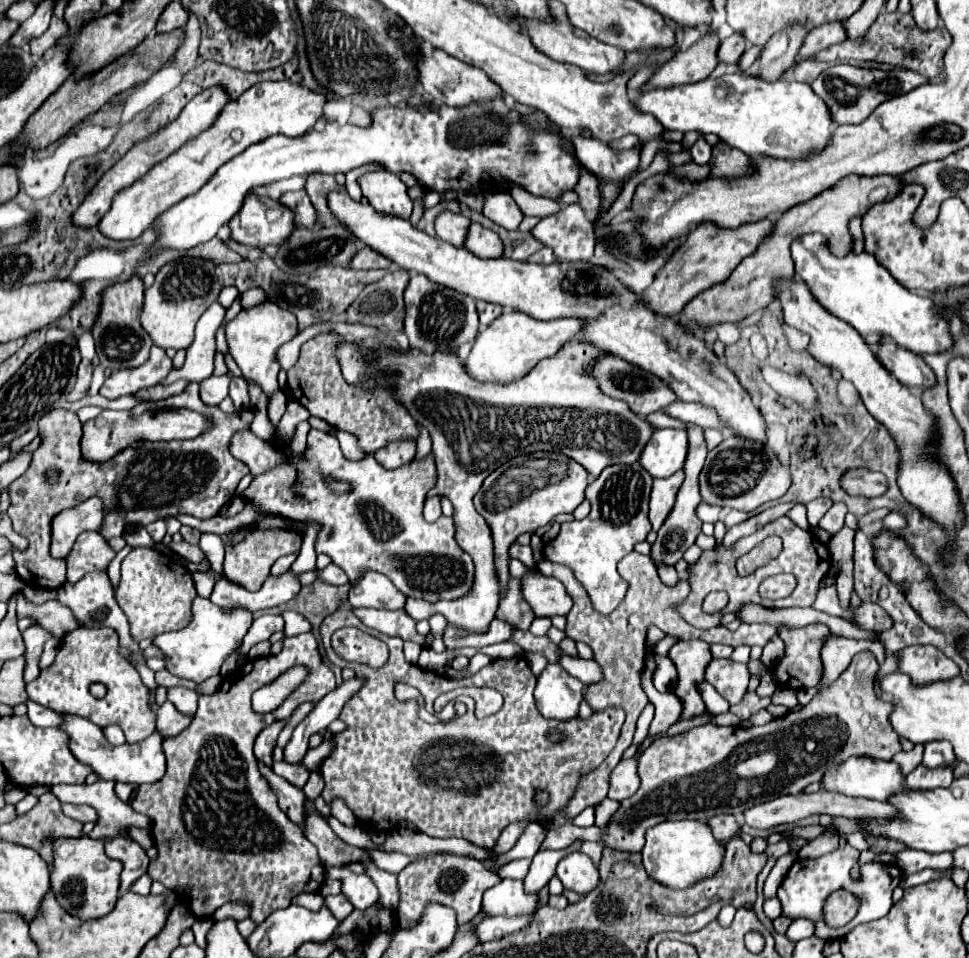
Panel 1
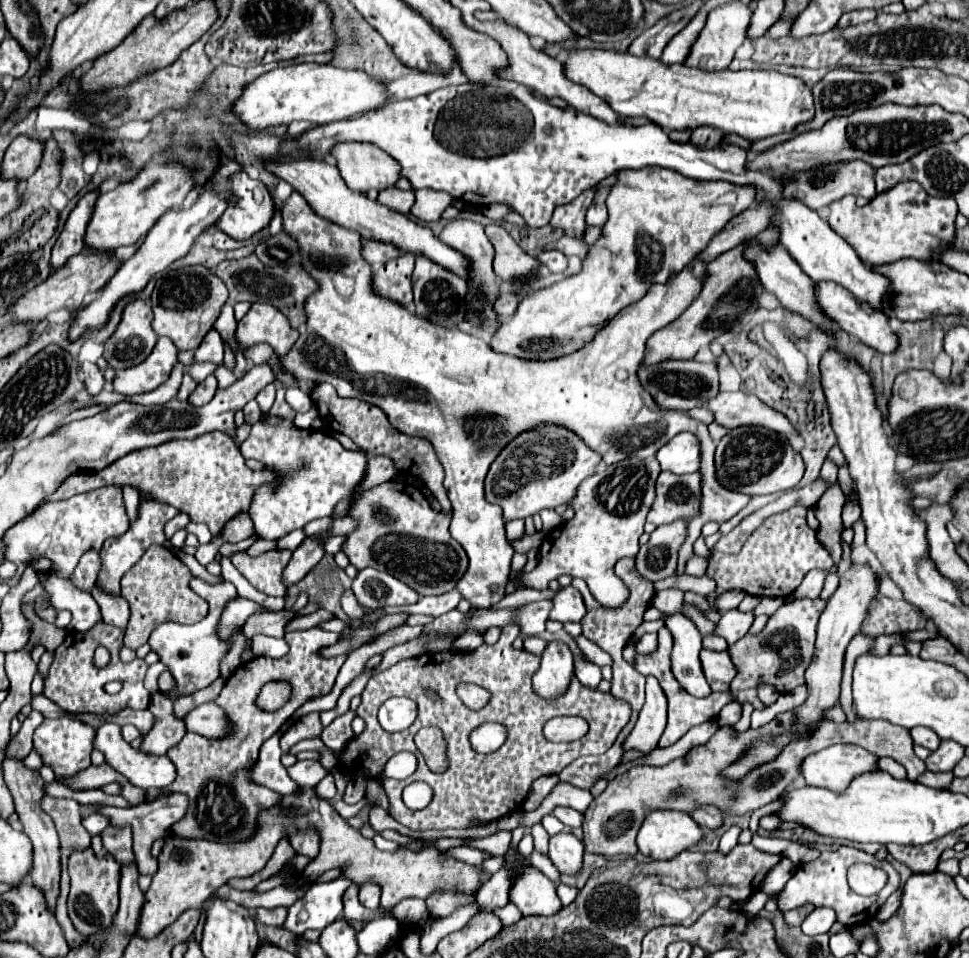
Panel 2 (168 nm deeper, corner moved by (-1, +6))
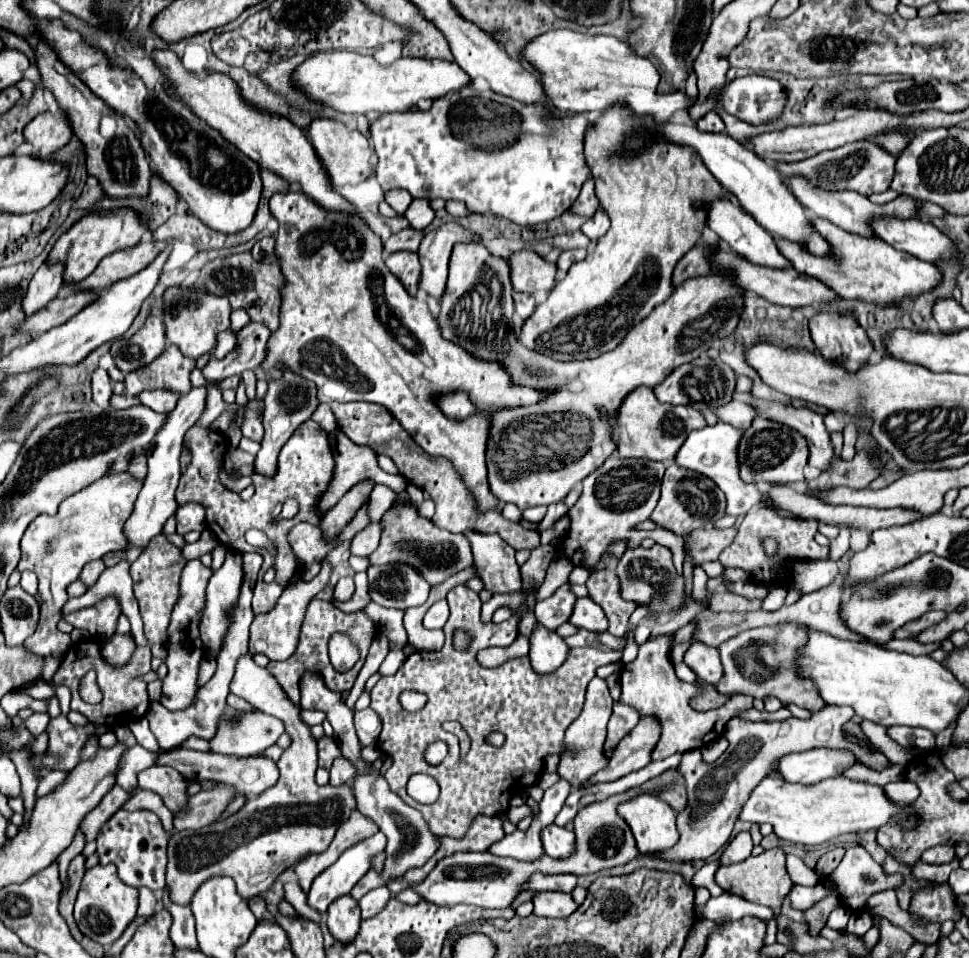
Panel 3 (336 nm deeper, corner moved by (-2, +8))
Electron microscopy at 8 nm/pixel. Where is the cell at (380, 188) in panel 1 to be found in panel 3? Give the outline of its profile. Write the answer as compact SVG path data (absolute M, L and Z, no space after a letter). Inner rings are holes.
M313 120L307 128L307 136L309 136L311 146L315 148L315 154L323 162L325 172L329 174L329 178L335 186L345 186L345 184L355 186L355 184L363 182L367 176L371 176L371 172L373 172L373 168L369 164L371 146L369 146L369 140L361 132L349 130L343 122Z

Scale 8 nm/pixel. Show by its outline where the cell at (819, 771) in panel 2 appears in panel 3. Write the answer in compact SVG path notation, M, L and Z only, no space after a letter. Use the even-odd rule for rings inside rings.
M815 748L811 752L793 752L779 758L775 772L785 782L815 784L817 780L839 776L843 770L855 764L851 752L839 752L829 748Z

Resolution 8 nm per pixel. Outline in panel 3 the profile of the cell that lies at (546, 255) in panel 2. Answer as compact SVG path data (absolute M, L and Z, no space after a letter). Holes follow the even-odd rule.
M567 250L567 252L563 252L563 254L559 256L559 260L557 260L557 268L565 274L565 272L569 270L571 264L583 260L585 256L587 256L587 250Z

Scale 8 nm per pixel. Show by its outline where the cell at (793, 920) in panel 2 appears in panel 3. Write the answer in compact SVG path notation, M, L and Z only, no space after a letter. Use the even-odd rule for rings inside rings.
M827 896L823 900L819 900L815 906L811 906L807 912L805 912L805 918L807 918L807 924L809 924L809 934L815 936L821 932L821 928L825 926L829 914L841 904L841 900L837 896Z

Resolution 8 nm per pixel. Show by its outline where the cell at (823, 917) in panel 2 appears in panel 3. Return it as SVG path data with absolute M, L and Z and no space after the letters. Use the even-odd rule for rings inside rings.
M839 906L837 910L831 912L831 916L827 920L827 926L833 928L833 930L845 930L849 916L851 916L851 910L847 906Z

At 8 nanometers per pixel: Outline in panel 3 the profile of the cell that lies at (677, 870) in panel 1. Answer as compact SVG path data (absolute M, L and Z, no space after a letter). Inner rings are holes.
M639 794L619 804L617 812L623 820L627 820L641 854L661 852L675 846L679 838L675 826L677 812L657 796Z

